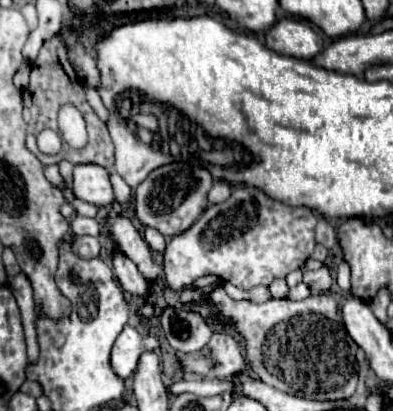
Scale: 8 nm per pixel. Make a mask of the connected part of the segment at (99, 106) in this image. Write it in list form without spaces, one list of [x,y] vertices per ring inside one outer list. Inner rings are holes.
[[[85,85],[85,97],[87,97],[89,105],[95,109],[95,113],[97,113],[97,115],[99,115],[103,121],[107,121],[109,113],[107,113],[107,109],[103,107],[103,103],[101,103],[101,97],[99,97],[99,93],[97,93],[97,89],[93,89],[93,87]]]

